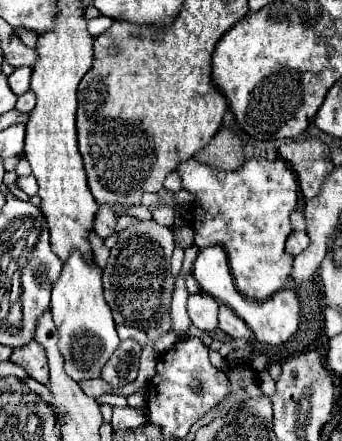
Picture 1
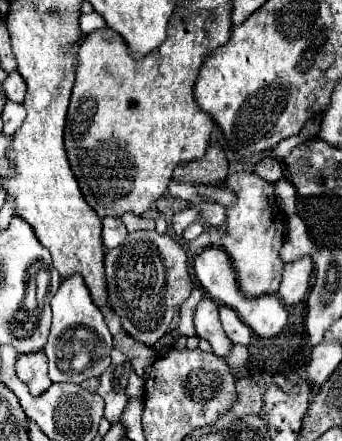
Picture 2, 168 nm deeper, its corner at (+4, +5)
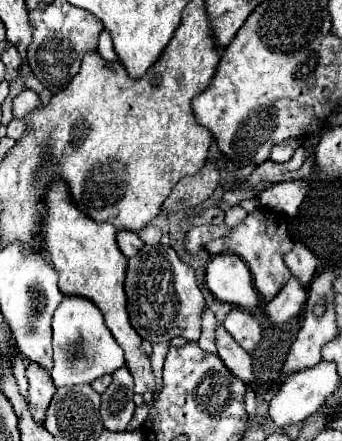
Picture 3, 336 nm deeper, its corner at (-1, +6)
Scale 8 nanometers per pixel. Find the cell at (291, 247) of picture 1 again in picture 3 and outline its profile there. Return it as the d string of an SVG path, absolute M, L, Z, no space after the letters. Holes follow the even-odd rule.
M294 241L294 249L284 257L288 269L292 271L294 277L298 277L300 281L304 281L304 285L308 285L312 281L312 277L316 275L316 267L318 267L318 257L304 247L304 243Z

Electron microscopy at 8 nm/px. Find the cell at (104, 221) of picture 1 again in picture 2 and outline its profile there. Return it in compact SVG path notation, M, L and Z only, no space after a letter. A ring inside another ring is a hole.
M103 218L103 244L105 248L115 248L121 246L127 238L127 228L121 220L117 218Z

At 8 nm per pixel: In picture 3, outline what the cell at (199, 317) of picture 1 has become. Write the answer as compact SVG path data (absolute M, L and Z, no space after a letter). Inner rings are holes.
M218 323L216 327L216 347L218 347L218 357L224 361L224 365L246 385L254 381L252 375L252 359L250 353L244 351L234 337L228 335L228 331L224 329L222 323Z

